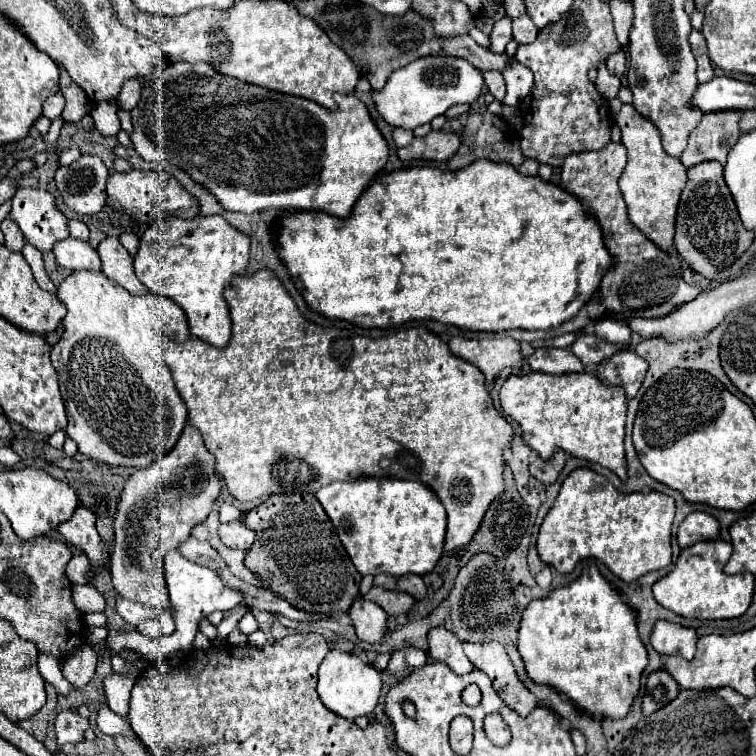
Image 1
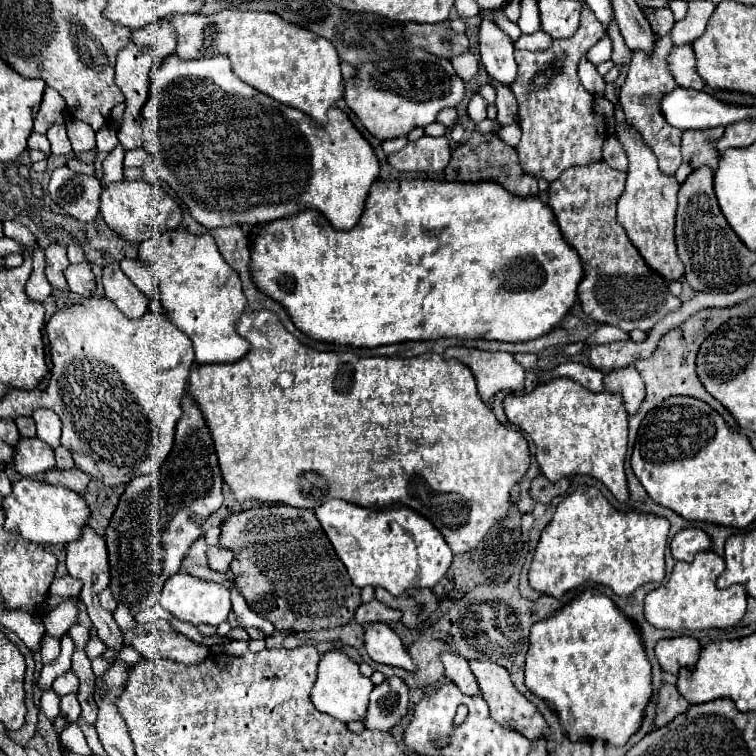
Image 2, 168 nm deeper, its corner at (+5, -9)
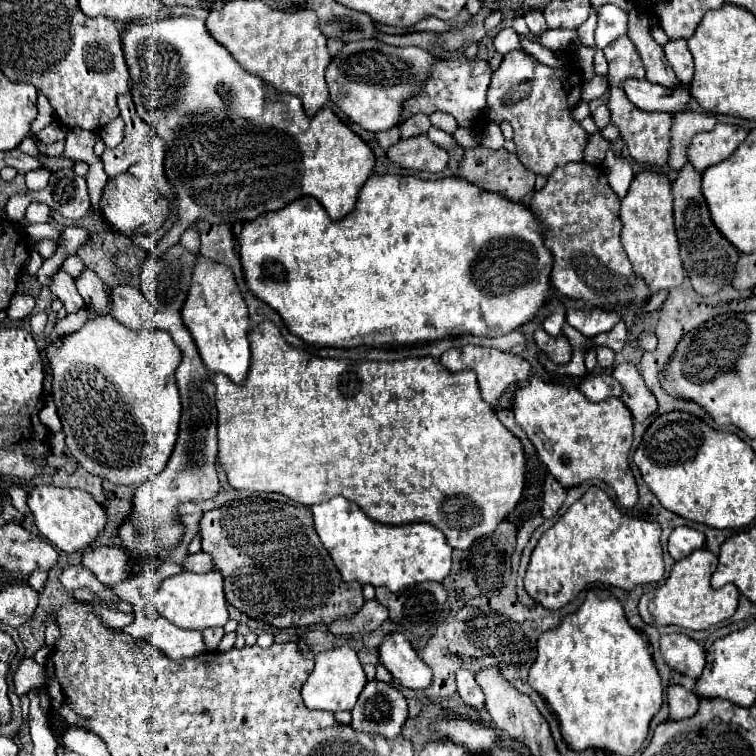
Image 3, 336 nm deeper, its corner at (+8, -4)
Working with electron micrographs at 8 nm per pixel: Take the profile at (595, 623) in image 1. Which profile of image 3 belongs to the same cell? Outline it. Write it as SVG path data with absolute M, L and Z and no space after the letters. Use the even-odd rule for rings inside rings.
M590 589L578 611L566 615L558 627L538 637L536 651L538 657L530 667L528 683L548 701L558 717L562 737L572 749L602 749L618 755L634 755L642 747L648 725L662 705L662 683L652 663L648 641L644 641L638 629L630 627L614 595L600 597Z

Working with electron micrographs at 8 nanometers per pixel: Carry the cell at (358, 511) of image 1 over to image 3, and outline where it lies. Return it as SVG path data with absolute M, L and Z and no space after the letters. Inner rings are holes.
M334 497L326 503L314 505L314 527L336 563L342 579L384 585L390 591L400 591L422 581L442 581L450 573L452 547L440 529L428 523L382 525L368 519L360 507L344 497Z

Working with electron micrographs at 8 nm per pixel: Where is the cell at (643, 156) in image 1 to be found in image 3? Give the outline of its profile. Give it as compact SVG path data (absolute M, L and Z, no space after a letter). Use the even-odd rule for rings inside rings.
M640 171L626 197L620 205L620 221L622 221L622 245L628 253L634 271L646 279L650 291L656 293L660 289L674 289L682 285L684 269L678 251L678 239L674 231L674 217L672 217L672 181L664 173L654 171Z

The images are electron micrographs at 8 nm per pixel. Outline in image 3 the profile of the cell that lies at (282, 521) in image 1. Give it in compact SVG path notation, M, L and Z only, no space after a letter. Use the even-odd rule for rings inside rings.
M240 499L204 513L200 533L202 551L212 555L216 569L224 577L224 593L228 603L252 619L260 619L278 629L308 627L314 623L332 625L342 617L354 617L354 613L358 613L358 609L364 605L362 585L342 581L340 571L314 531L312 511L304 505L270 499Z

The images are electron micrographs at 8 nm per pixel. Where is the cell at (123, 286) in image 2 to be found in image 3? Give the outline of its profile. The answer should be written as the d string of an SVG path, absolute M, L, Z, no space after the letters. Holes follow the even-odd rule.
M118 285L116 289L112 289L110 311L120 323L128 325L130 329L146 327L144 317L142 317L142 303L144 303L144 295L140 293L138 287Z

